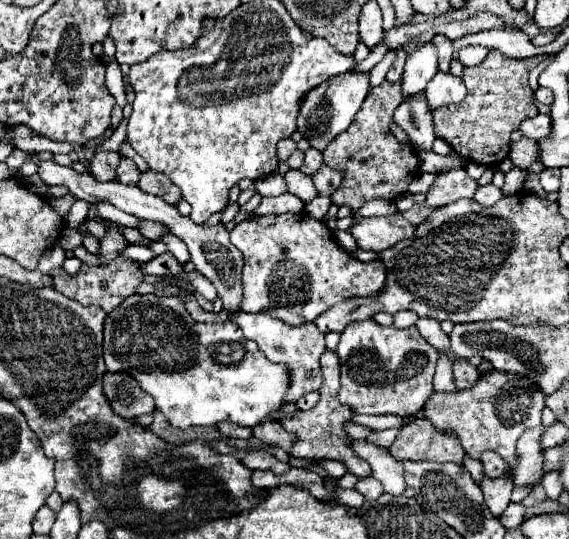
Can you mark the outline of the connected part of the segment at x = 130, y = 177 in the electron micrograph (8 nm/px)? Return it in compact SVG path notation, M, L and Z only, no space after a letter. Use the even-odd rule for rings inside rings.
M120 159L120 163L118 163L118 167L116 167L116 179L120 181L120 183L130 183L130 185L136 185L136 181L138 181L138 167L136 167L136 163L132 161L132 159Z

